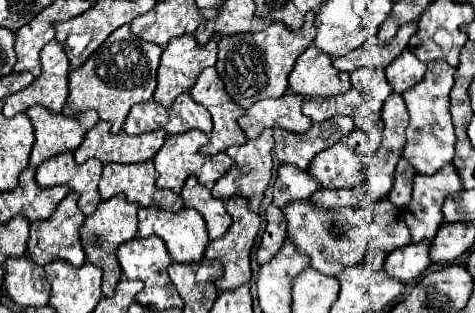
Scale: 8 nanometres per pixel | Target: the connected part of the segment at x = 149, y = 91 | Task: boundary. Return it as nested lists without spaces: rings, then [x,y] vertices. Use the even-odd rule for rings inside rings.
[[[130,24],[114,30],[80,68],[70,72],[70,94],[62,108],[62,114],[74,116],[78,112],[94,108],[102,120],[110,122],[110,130],[118,134],[130,108],[152,98],[156,90],[156,70],[162,52],[162,46],[136,38],[130,30]]]

